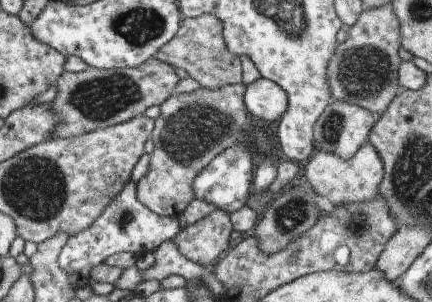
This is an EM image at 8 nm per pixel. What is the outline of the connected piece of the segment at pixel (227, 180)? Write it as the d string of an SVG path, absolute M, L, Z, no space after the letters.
M233 146L219 153L208 162L194 178L191 188L193 196L204 201L212 202L218 209L231 213L245 205L251 195L251 181L253 180L254 161L252 152L245 146Z

